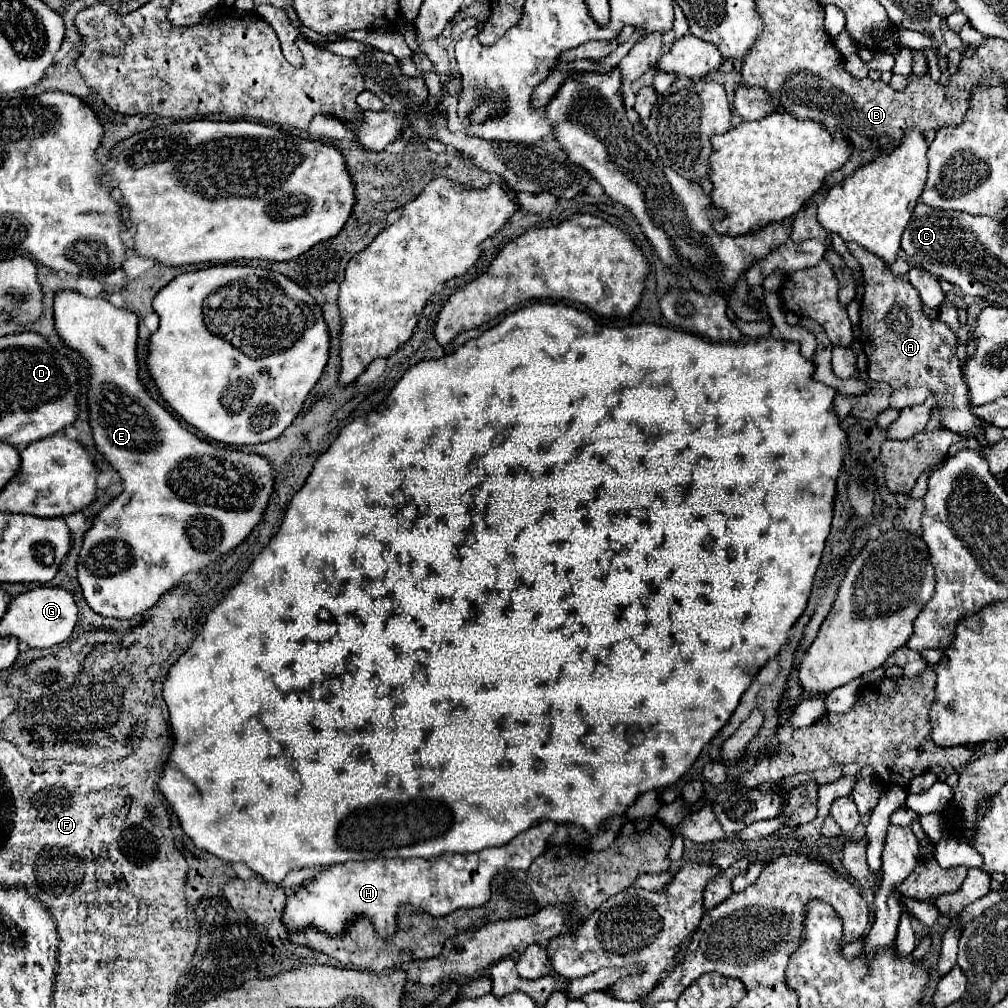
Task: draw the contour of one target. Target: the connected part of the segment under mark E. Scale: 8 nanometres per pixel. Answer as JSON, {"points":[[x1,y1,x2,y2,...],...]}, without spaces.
{"points":[[59,290,55,294,55,330,61,338,61,342,65,346,69,346,73,352,81,354,83,360,89,364,89,394,87,394,87,406,89,406,89,424,91,424,91,432,93,432,93,442,99,450,99,454,105,458,105,462,119,472,121,482,123,482,123,492,113,498,105,508,101,508,95,516,93,516,93,524,91,528,85,532,83,538,83,546,79,552,79,560,77,560,77,580,81,584,83,590,83,598,89,604,89,608,101,616,107,618,131,618,139,612,143,612,145,608,151,608,157,598,171,590,175,586,177,580,181,580,187,572,193,570,201,570,205,568,209,562,213,562,217,556,221,556,223,552,229,552,231,548,235,548,237,544,241,544,249,532,253,530,253,526,261,520,261,514,267,506,267,498,271,494,273,488,273,466,257,456,257,454,245,454,239,450,231,450,231,448,217,448,205,440,199,440,195,434,187,432,179,420,173,418,173,414,169,414,161,404,157,404,156,400,149,398,145,388,141,386,139,378,137,378,137,354,135,354,135,342,137,342,137,316,131,310,125,308,115,308,113,304,109,304,105,298,85,298,79,292,73,290]]}

